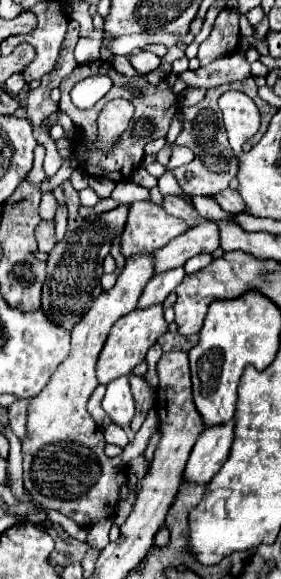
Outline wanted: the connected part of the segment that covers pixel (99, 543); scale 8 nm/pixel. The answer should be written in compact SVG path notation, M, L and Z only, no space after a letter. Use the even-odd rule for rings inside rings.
M103 518L103 520L99 520L95 526L97 526L95 530L93 530L93 526L91 526L91 530L89 530L89 540L87 540L87 544L89 544L89 546L93 546L93 548L103 550L103 548L105 548L105 544L109 544L111 518Z

